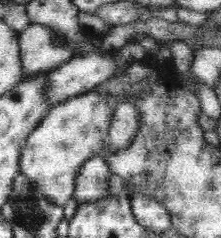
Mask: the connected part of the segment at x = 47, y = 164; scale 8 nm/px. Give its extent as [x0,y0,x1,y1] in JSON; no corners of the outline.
[19,90,115,207]

